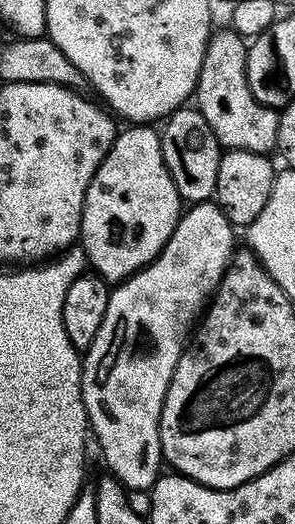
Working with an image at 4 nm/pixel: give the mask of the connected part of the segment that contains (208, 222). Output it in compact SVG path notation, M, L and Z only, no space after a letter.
M218 202L188 206L182 212L173 237L169 237L163 252L149 266L130 275L112 290L109 305L105 309L105 321L101 321L101 329L93 345L82 356L83 400L87 422L93 432L93 439L99 442L103 450L110 474L128 490L150 490L161 473L159 467L163 465L163 450L159 422L163 402L179 356L231 264L231 256L237 247L235 234L236 228L229 222Z

